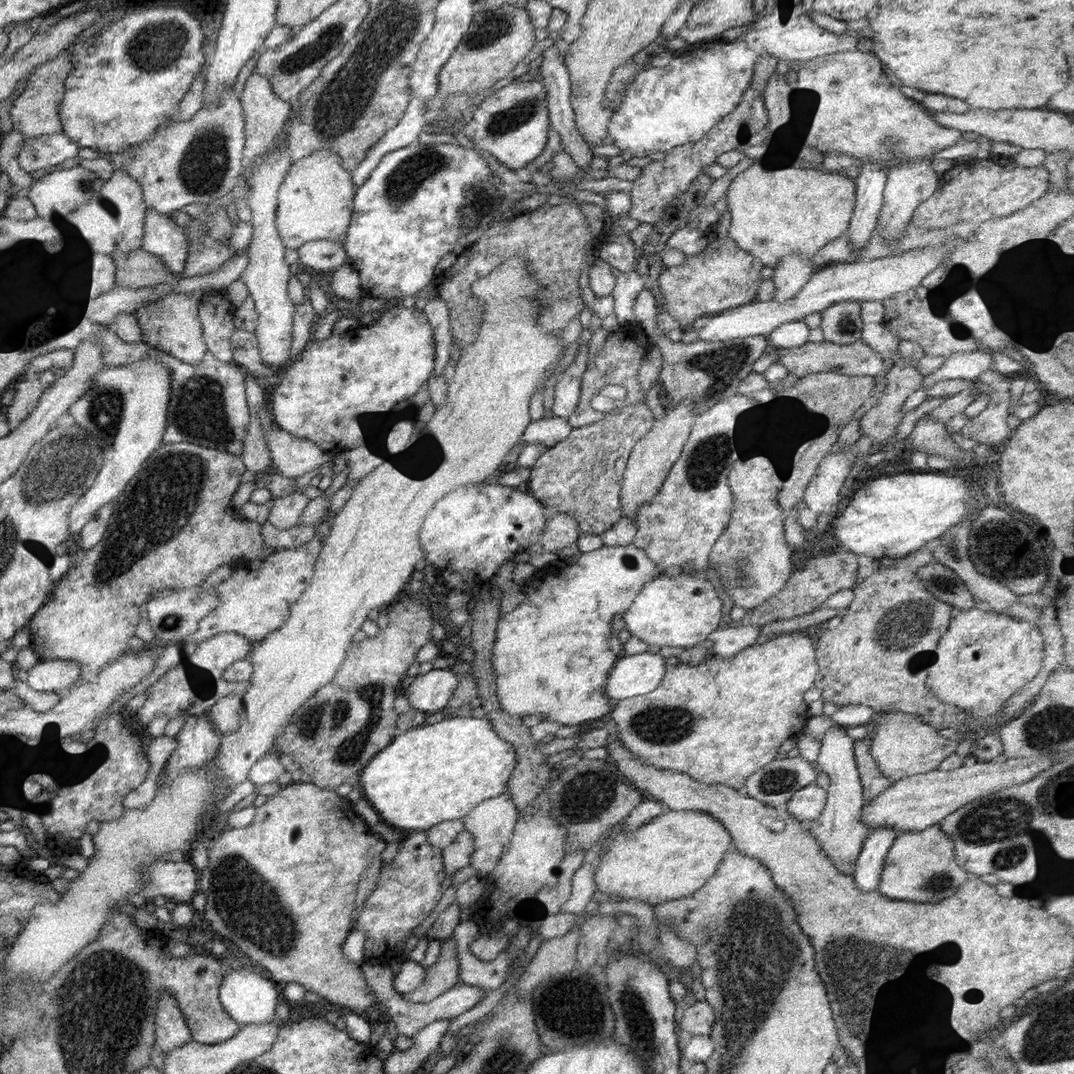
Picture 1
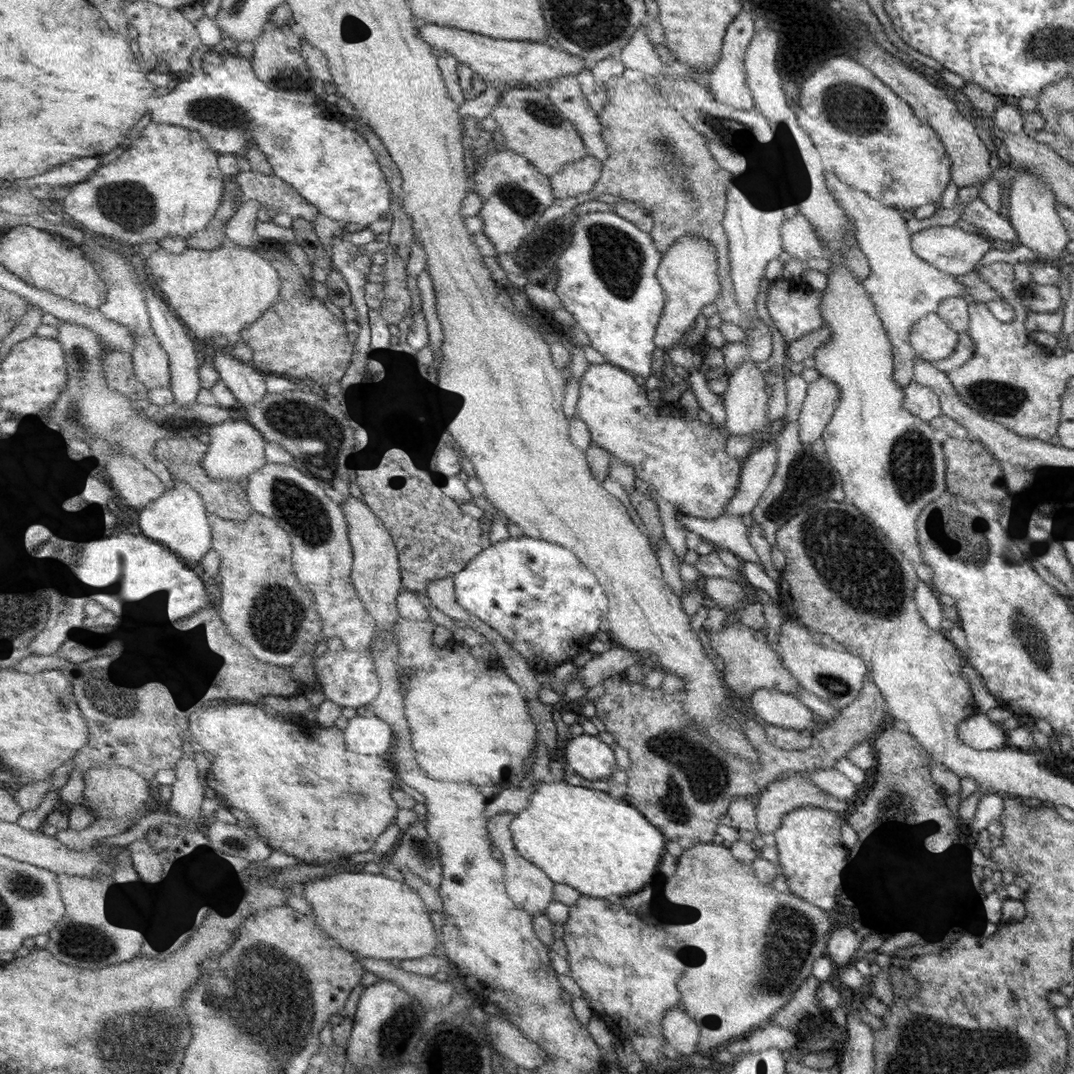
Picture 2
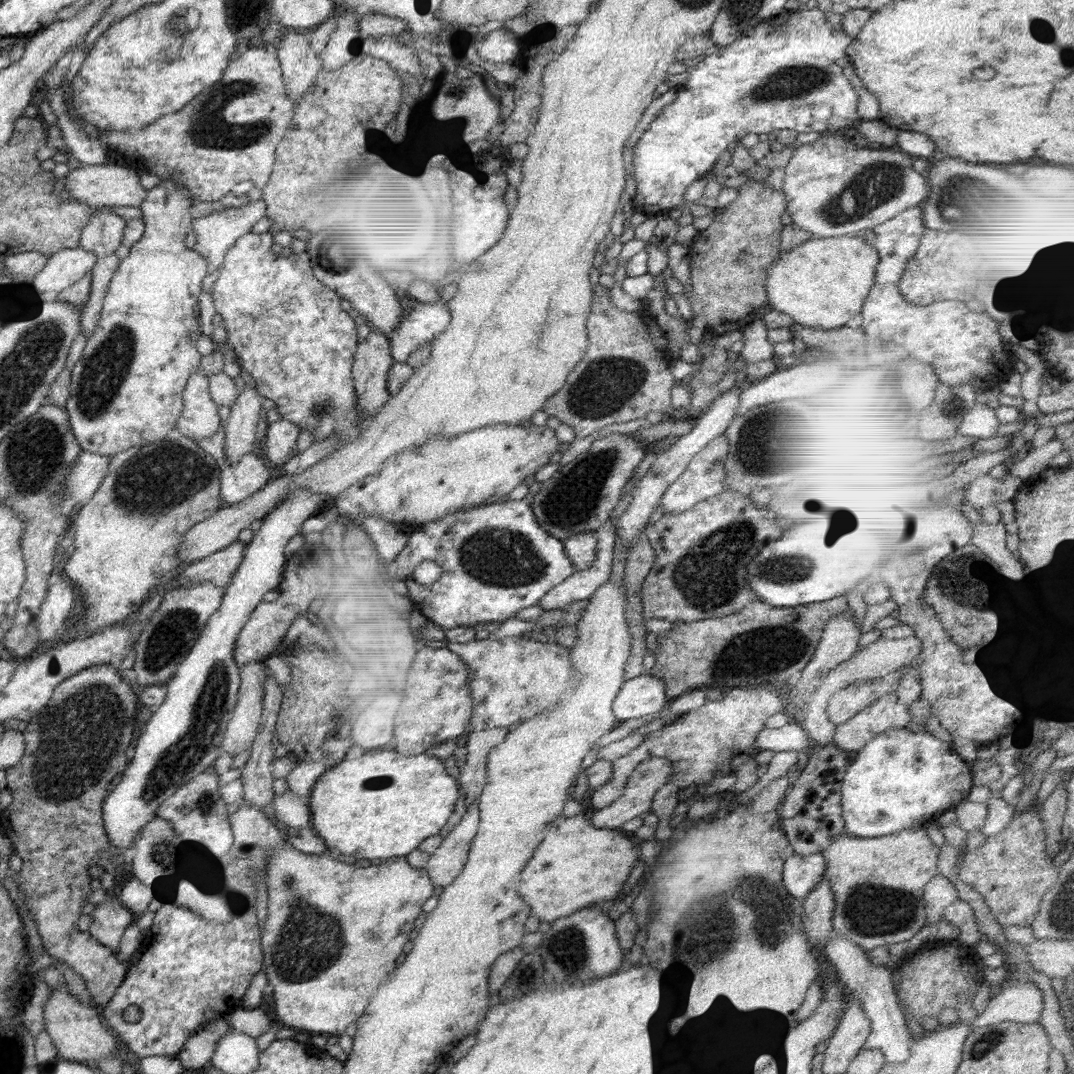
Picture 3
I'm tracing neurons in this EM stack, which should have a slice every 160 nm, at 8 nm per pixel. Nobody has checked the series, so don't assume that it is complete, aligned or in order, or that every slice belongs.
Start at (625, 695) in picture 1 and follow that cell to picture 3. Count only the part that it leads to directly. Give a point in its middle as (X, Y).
(642, 695)

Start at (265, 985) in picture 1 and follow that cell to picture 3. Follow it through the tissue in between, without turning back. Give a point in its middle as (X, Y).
(236, 1054)

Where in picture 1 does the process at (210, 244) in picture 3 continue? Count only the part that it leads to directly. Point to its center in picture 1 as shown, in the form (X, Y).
(211, 254)

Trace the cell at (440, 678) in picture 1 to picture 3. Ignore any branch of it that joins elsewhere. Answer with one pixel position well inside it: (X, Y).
(378, 807)

